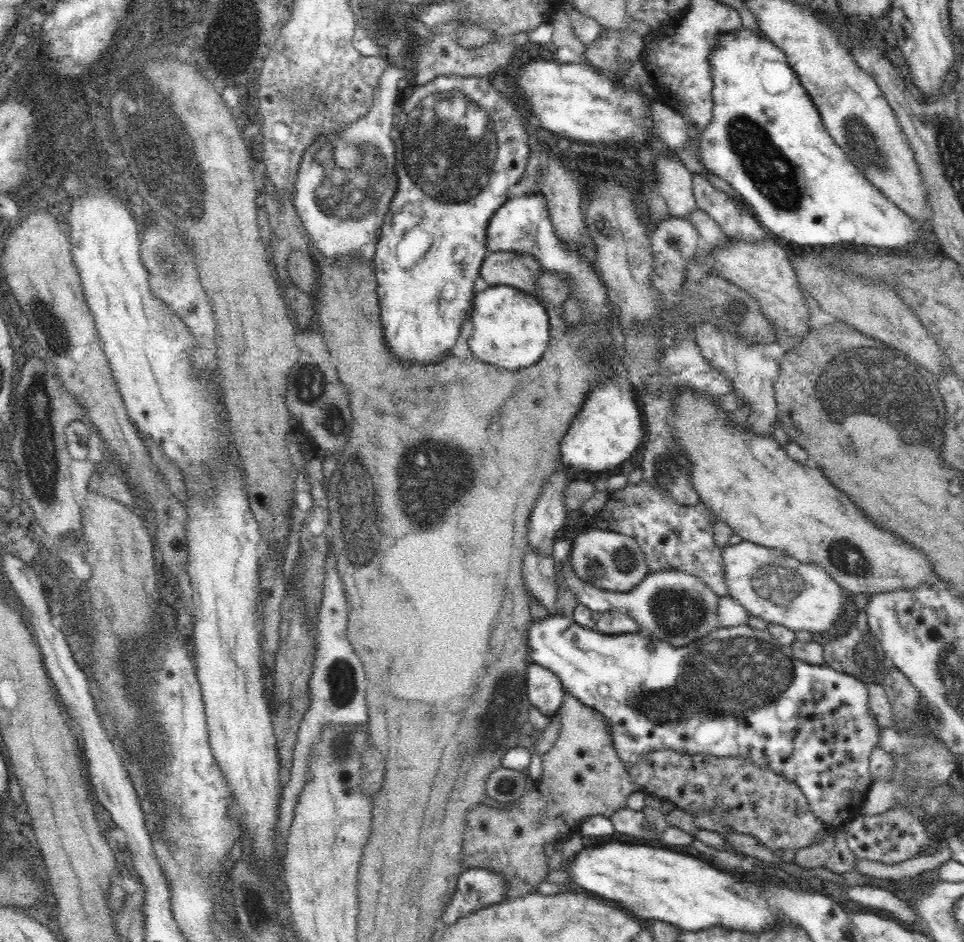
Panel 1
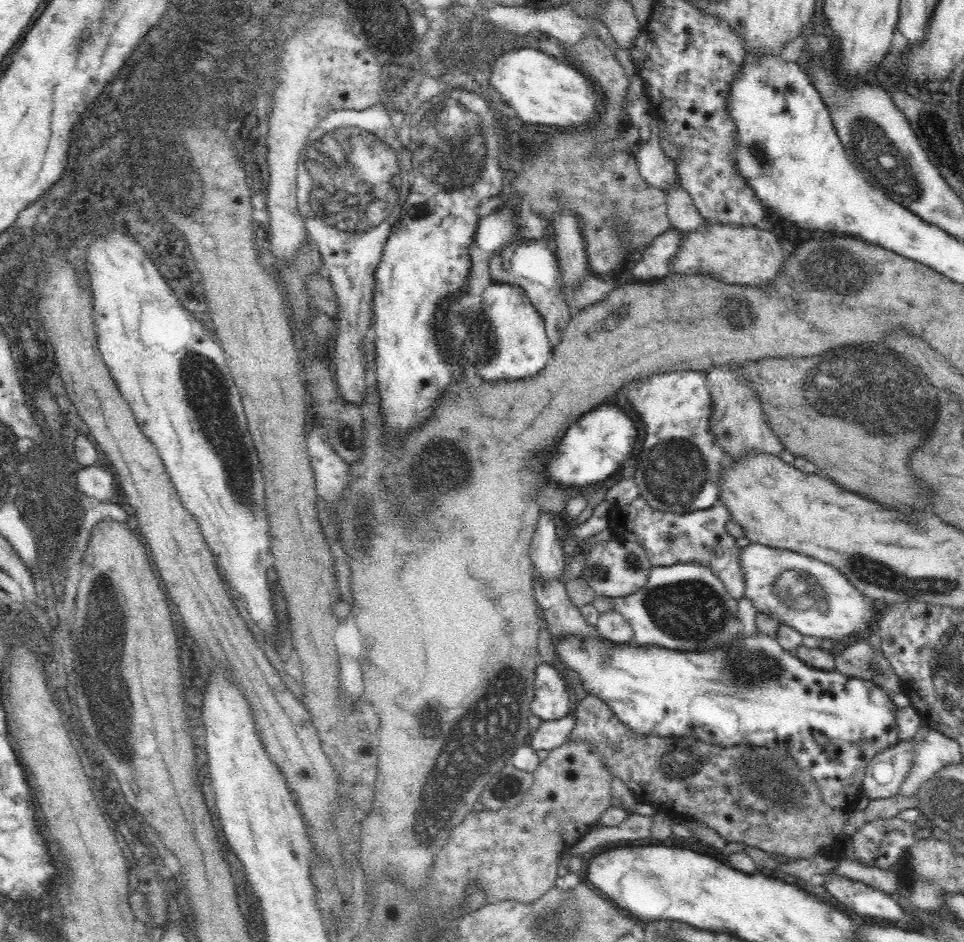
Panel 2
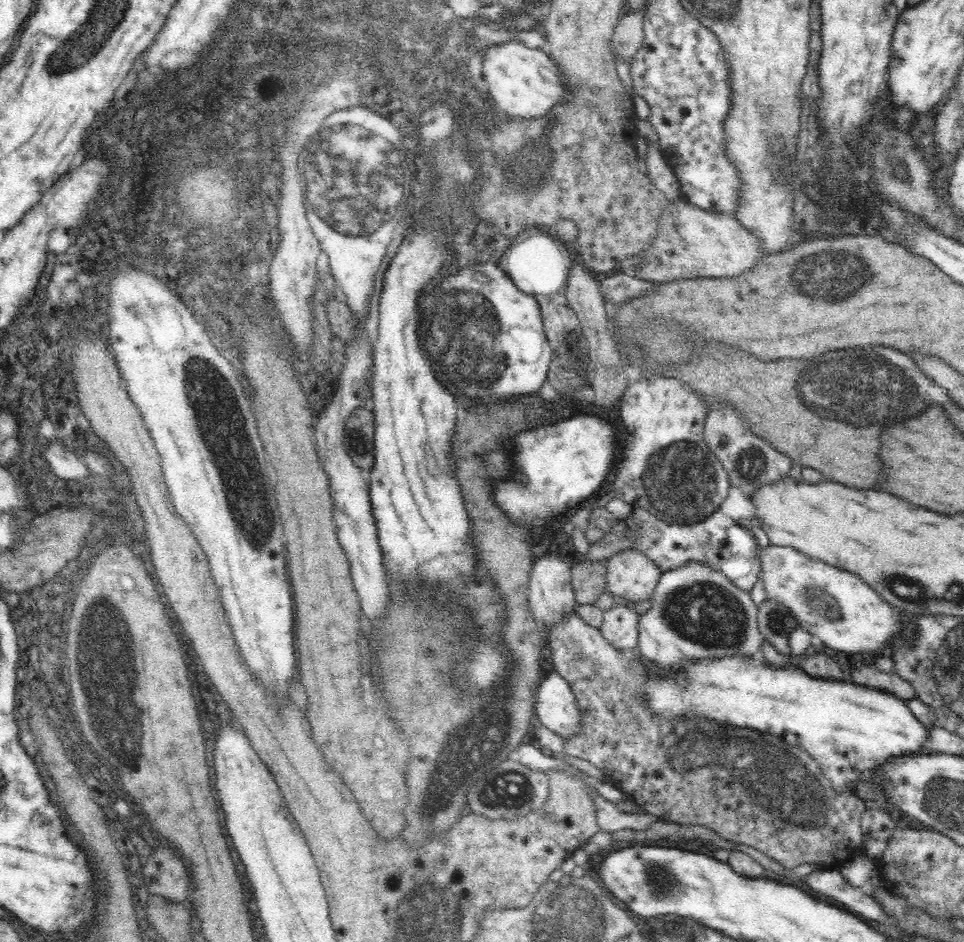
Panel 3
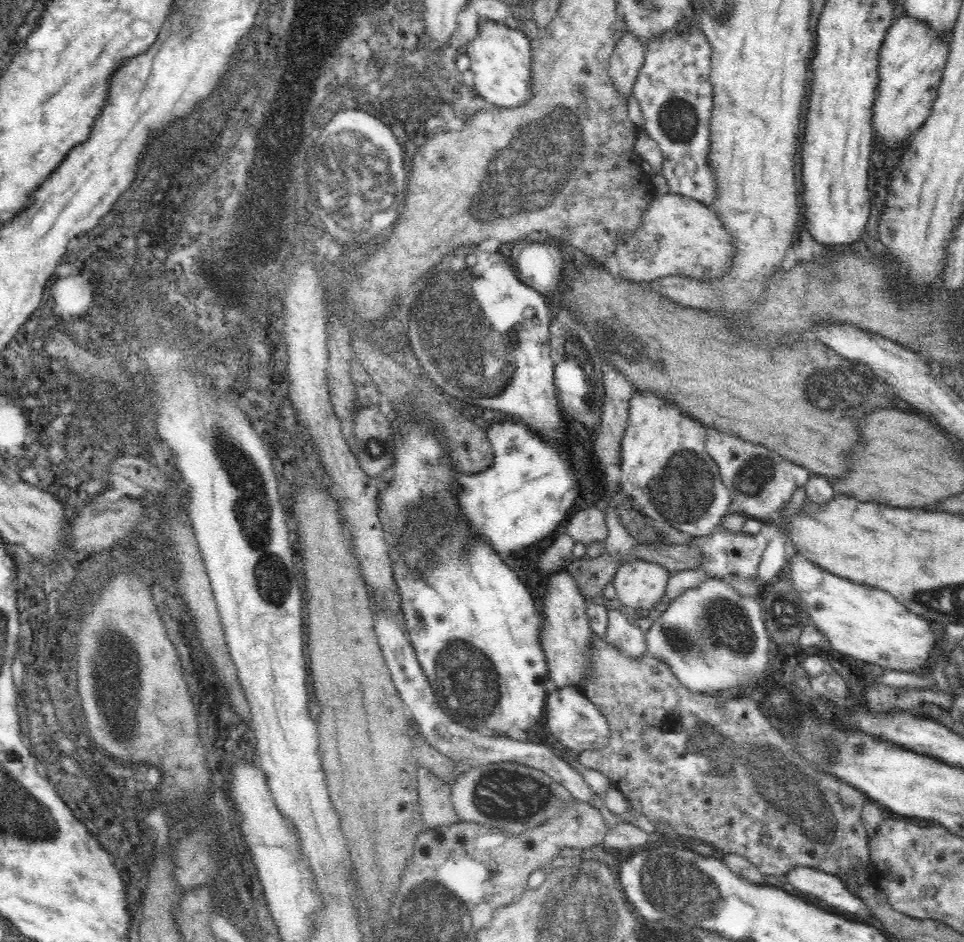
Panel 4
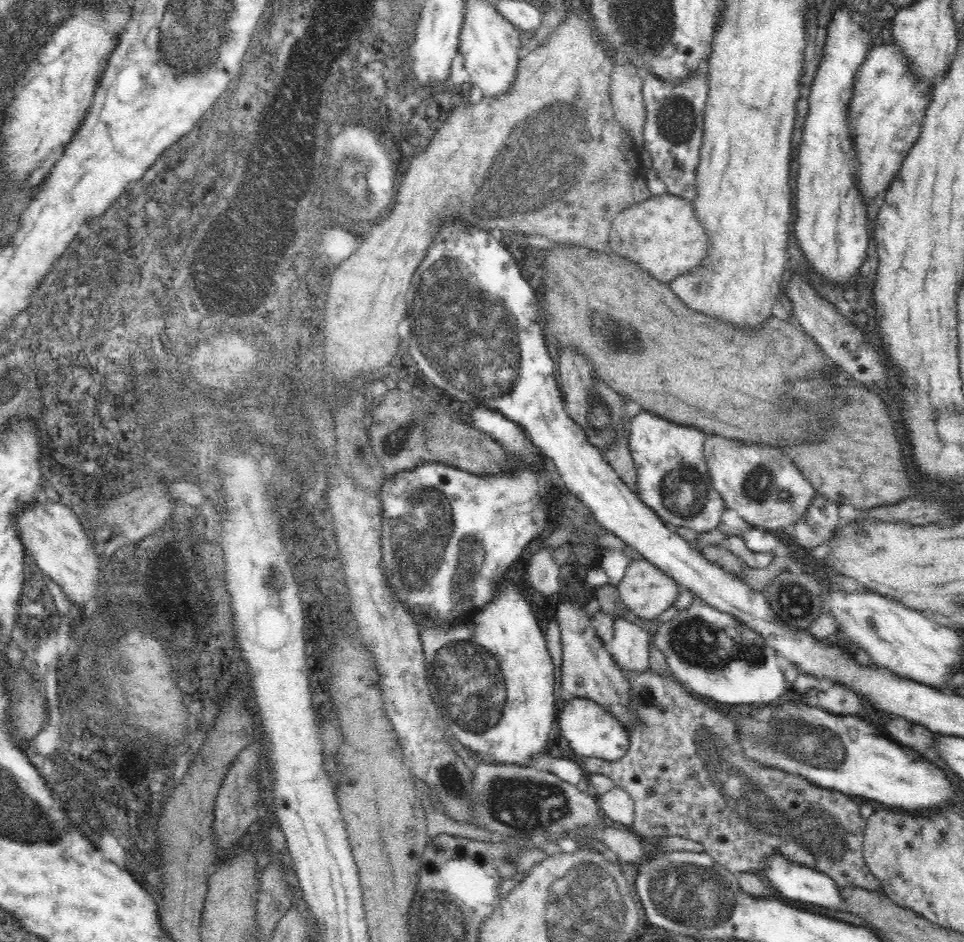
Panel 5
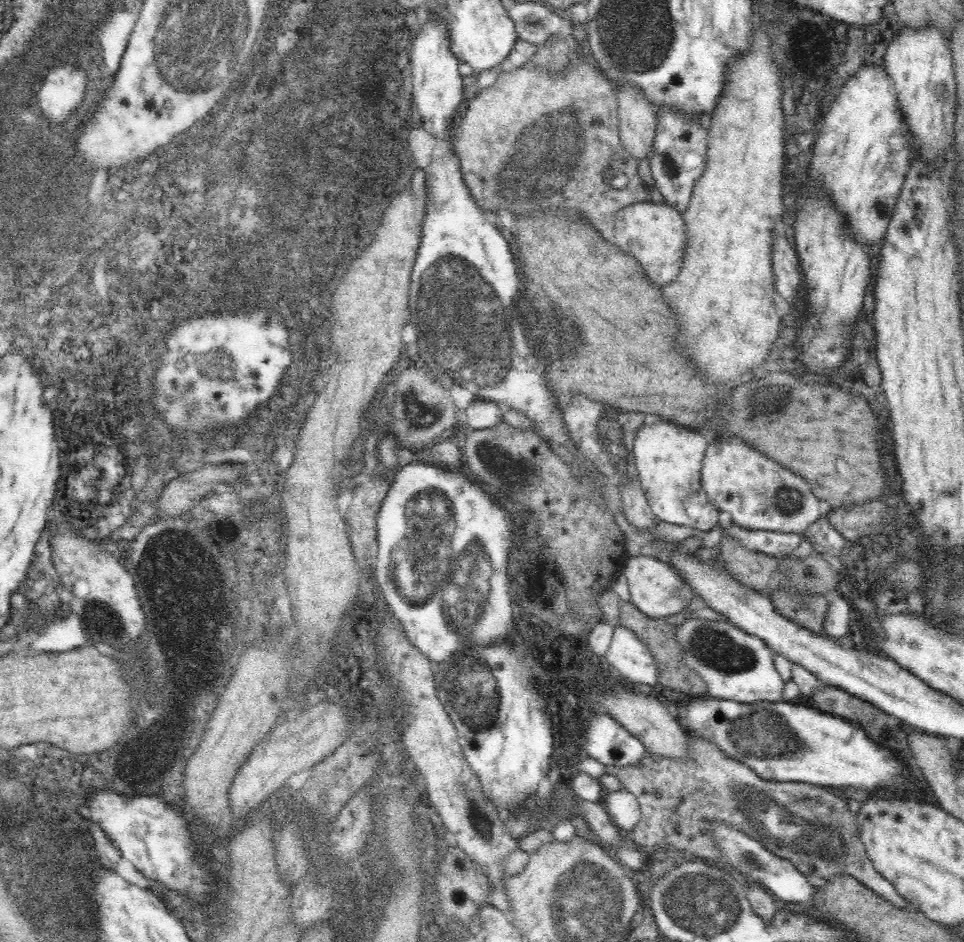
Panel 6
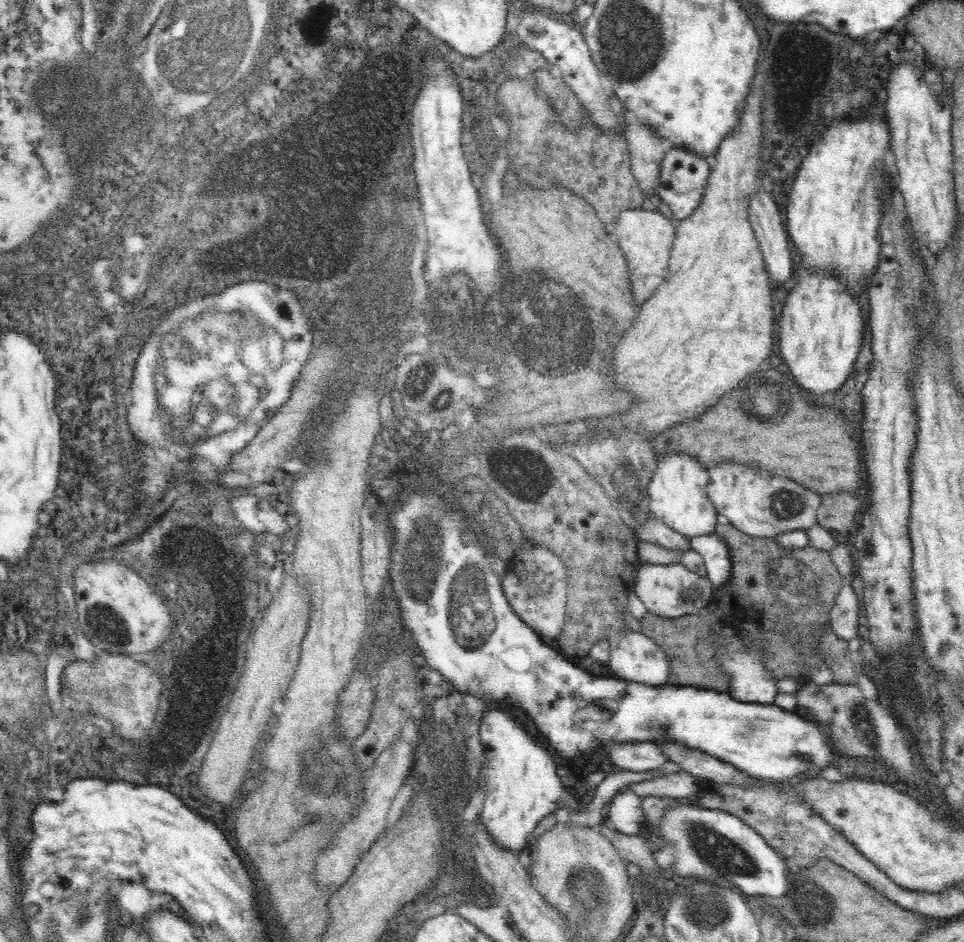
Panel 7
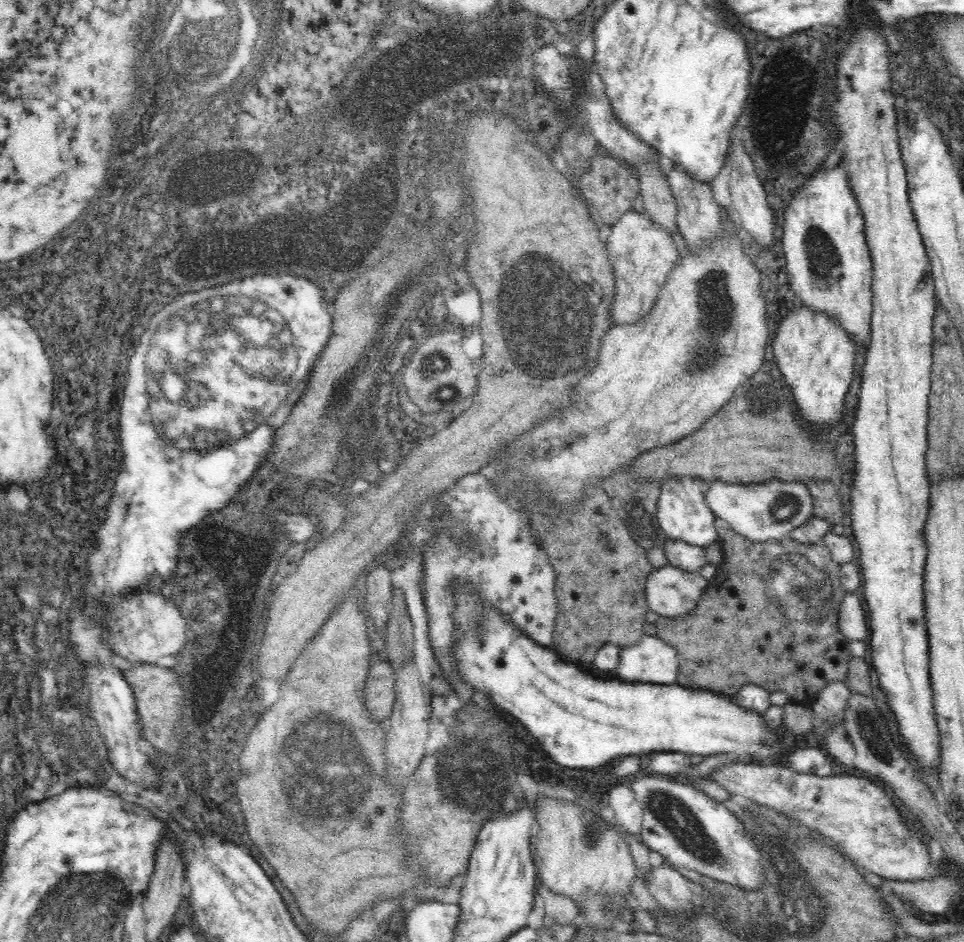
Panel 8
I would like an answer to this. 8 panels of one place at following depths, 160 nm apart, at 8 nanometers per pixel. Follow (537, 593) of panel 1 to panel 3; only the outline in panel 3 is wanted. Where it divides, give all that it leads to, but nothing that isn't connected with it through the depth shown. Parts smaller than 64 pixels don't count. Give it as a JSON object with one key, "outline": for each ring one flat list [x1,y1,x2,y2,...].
{"outline":[[577,611,558,621,550,632,546,632,545,644,550,648,552,664,557,673,568,682,574,693,578,708,582,715,582,726,579,733,573,737,565,739,564,752,576,758,588,760,590,764,603,771,605,784,620,789,624,796,630,799,638,806,638,809,651,818,662,819,666,822,675,822,681,825,698,824,706,826,721,835,722,838,740,844,747,844,779,862,783,868,792,870,800,864,818,864,818,850,832,850,832,856,836,860,844,860,852,856,852,850,861,850,863,841,863,830,861,827,862,813,867,809,866,801,862,800,855,791,836,791,832,783,824,776,820,766,798,746,786,744,783,738,772,736,770,733,760,734,758,730,748,730,748,728,736,728,736,726,720,725,715,720,707,720,701,716,682,716,682,718,664,718,655,714,653,710,645,708,646,702,643,702,643,684,646,679,657,675,640,661,640,659,630,659,624,657,622,651,618,651,610,642,603,638,599,628,588,625,580,617]]}

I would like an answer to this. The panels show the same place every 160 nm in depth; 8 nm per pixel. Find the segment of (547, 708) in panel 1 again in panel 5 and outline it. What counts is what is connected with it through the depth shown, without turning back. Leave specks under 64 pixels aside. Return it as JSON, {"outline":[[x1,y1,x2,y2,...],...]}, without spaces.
{"outline":[[580,697,563,700,562,708,557,711,556,721,566,748,570,748,578,757,615,761,623,757,628,750,629,738,626,727,596,701]]}

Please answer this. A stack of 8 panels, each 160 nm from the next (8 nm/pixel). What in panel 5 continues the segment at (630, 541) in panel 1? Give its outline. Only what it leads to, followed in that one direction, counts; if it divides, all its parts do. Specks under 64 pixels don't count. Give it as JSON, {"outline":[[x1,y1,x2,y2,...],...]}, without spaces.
{"outline":[[638,556,630,563,616,588,626,608,652,621,676,602,679,585,644,558]]}

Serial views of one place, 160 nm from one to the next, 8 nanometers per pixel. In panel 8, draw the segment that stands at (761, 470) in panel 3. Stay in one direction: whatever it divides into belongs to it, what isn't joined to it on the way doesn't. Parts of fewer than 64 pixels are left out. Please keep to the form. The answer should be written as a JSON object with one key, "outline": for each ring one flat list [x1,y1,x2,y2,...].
{"outline":[[771,478,767,483,730,484,722,480,711,482,705,494,705,502,711,508,718,521,729,525,729,528,747,540,764,543,766,541,780,541,790,535,796,528,805,524,813,513,813,500,802,482,786,482]]}

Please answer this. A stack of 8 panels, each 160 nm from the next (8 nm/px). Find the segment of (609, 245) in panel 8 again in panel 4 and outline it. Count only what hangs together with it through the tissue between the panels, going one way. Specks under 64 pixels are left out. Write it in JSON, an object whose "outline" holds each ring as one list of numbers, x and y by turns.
{"outline":[[668,192,654,196,636,230,622,230,618,234,614,253,620,276,648,284,668,275,700,280,724,276,728,272,734,246,730,233,714,209,688,196]]}

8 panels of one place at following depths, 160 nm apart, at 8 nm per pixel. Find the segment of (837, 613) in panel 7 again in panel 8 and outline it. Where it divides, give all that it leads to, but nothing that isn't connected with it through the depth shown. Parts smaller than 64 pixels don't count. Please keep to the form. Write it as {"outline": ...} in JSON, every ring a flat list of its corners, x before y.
{"outline":[[856,591,846,593,840,605,838,628,850,642,865,641,869,633,864,619,864,610]]}

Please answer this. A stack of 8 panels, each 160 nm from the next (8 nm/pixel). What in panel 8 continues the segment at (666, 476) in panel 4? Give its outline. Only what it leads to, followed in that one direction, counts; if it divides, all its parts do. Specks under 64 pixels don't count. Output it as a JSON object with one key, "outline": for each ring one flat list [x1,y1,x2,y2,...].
{"outline":[[672,477,660,486,656,512,661,530,667,539,682,540,691,546,708,547,717,542,717,517,705,502,711,482,694,477]]}

